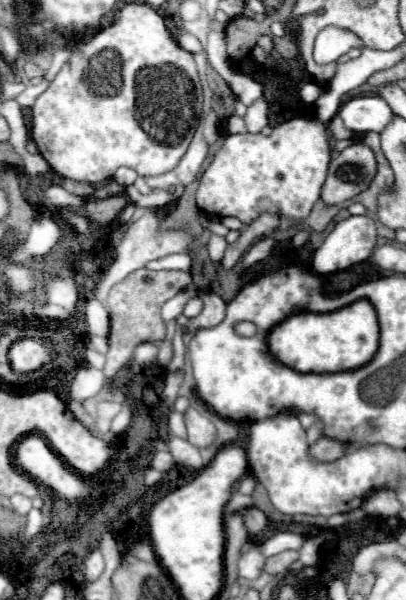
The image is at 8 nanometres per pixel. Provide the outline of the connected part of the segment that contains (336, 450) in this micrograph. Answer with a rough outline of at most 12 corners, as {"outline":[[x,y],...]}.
{"outline":[[320,437],[310,451],[320,461],[336,461],[346,443]]}

